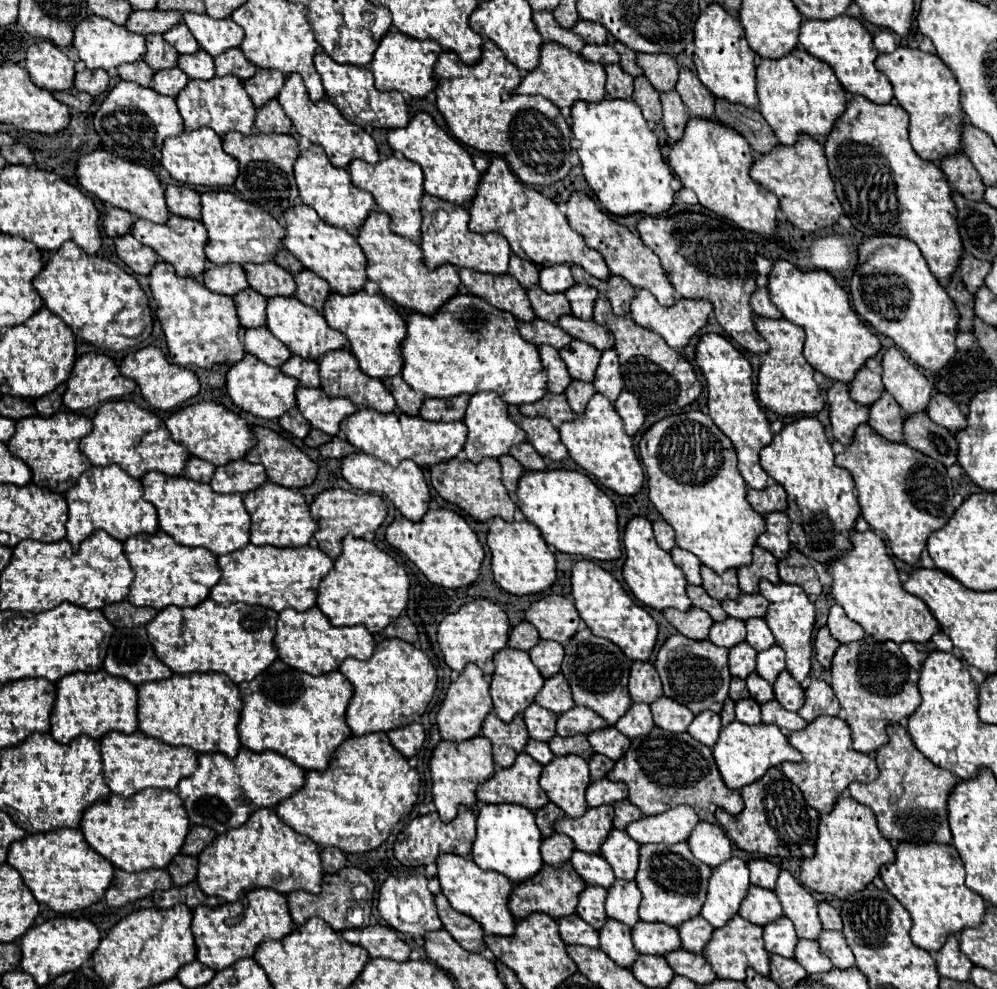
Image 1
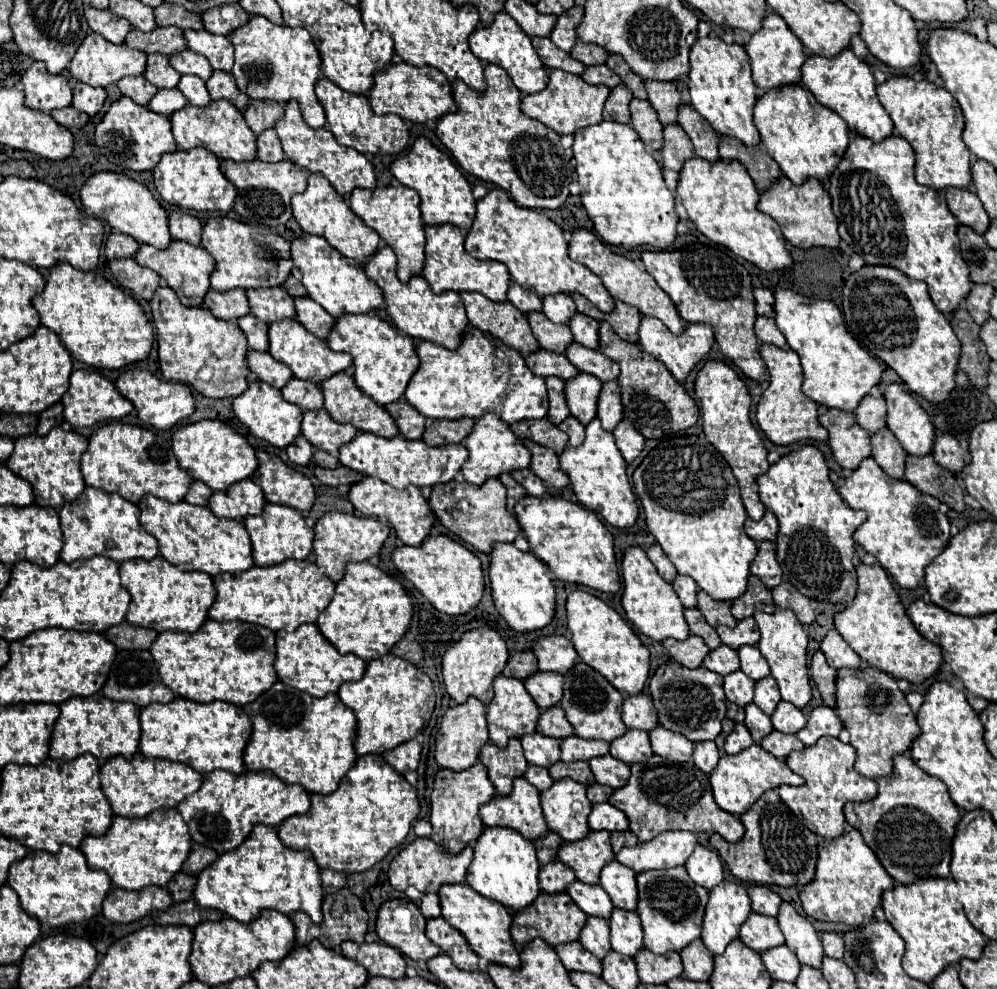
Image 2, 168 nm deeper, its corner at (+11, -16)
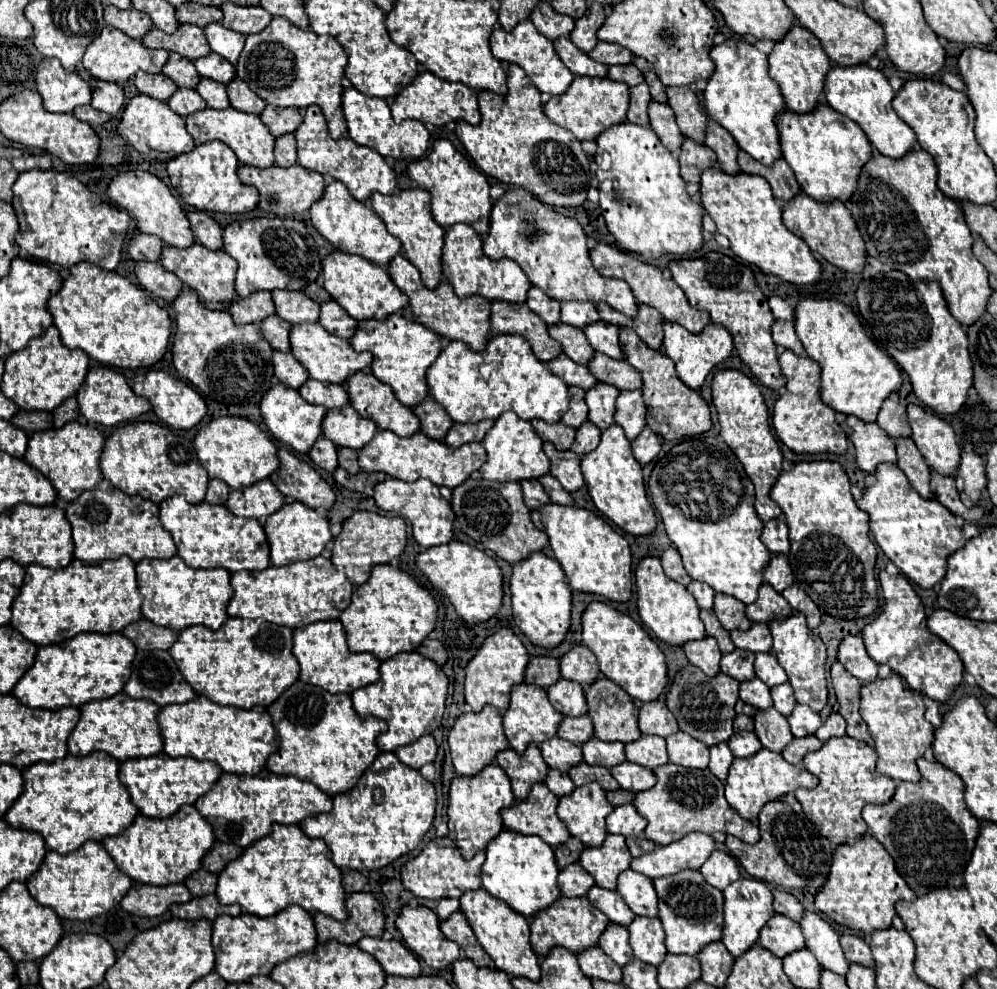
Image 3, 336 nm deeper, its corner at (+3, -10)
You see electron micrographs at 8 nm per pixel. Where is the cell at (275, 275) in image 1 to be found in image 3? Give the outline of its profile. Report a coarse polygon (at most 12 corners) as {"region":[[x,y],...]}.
{"region":[[274,290],[276,314],[290,324],[320,320],[304,292]]}

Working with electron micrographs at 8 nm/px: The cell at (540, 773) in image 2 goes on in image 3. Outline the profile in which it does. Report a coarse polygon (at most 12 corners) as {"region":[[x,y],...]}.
{"region":[[550,770],[544,782],[556,796],[576,788],[568,774]]}

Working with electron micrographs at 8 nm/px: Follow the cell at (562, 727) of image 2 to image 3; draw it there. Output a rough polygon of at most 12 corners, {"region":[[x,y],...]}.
{"region":[[566,716],[558,736],[574,742],[588,742],[594,736],[592,718]]}

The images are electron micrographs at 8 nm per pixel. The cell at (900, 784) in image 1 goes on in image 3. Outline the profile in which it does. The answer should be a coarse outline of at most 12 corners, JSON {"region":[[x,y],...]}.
{"region":[[922,780],[864,806],[868,832],[918,896],[962,888],[980,822],[964,782]]}

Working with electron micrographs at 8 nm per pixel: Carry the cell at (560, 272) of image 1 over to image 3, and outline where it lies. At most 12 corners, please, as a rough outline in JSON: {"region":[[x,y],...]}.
{"region":[[562,302],[562,322],[584,328],[598,322],[592,302]]}

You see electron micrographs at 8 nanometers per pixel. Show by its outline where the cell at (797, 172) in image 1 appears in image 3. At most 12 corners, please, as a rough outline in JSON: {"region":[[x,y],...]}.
{"region":[[798,194],[786,228],[830,264],[860,274],[868,252],[842,202]]}

